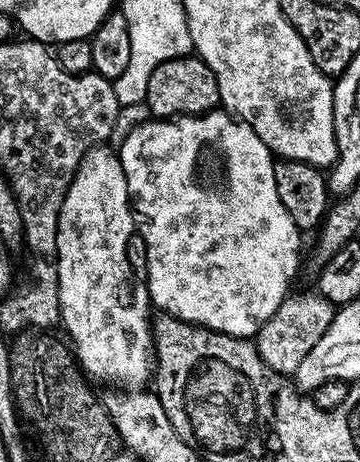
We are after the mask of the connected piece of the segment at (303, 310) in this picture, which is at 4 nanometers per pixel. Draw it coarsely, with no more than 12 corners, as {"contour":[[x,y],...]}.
{"contour":[[318,292],[288,295],[258,331],[261,359],[298,374],[333,324]]}

